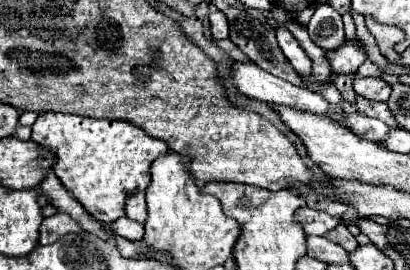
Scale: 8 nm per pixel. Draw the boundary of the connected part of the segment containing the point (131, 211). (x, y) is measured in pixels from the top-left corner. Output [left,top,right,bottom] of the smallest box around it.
[125,192,147,222]

